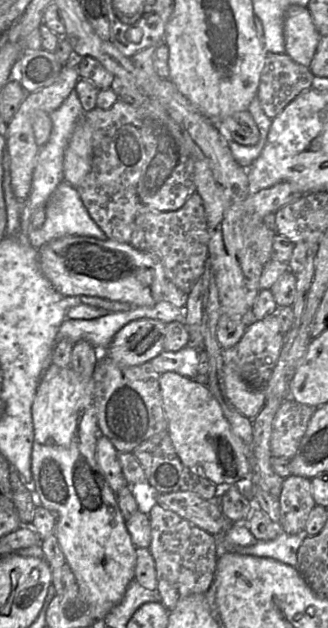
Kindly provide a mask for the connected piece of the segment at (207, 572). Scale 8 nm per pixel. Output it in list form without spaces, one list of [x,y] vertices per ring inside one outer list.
[[[154,505],[148,512],[151,527],[151,552],[156,568],[160,602],[172,611],[179,600],[192,594],[206,594],[214,581],[217,564],[217,539],[177,513]]]

